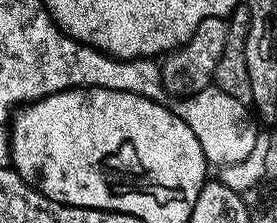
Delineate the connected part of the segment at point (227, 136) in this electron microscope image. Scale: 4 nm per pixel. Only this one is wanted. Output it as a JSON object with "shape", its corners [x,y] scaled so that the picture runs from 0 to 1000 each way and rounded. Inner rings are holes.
{"shape":[[[773,377],[697,430],[643,444],[625,489],[650,552],[671,565],[675,592],[711,610],[726,682],[765,749],[801,753],[884,717],[884,700],[913,682],[913,646],[928,646],[942,583],[939,570],[921,570],[924,534],[895,462],[841,448],[841,430],[812,430],[812,413],[798,413]]]}

